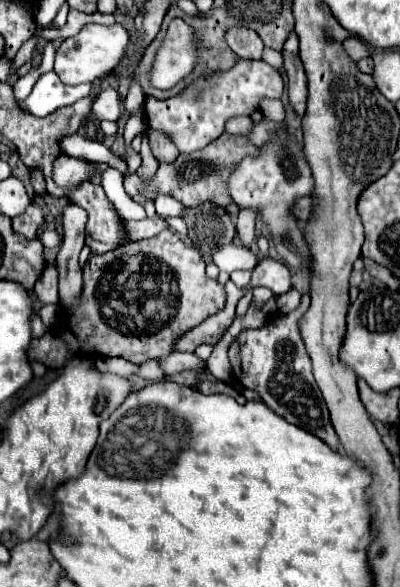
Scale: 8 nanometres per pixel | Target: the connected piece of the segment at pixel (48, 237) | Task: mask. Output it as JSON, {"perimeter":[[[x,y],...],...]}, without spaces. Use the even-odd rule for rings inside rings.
{"perimeter":[[[49,229],[41,231],[37,239],[39,239],[39,241],[41,241],[45,247],[49,247],[49,249],[55,249],[55,247],[59,247],[59,243],[61,243],[61,237],[59,237],[59,233],[57,233],[57,231],[49,231]]]}

